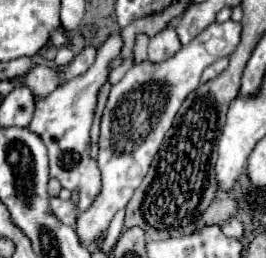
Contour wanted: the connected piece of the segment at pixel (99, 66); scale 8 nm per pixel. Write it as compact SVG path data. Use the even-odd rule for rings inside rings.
M112 32L106 42L98 48L94 64L88 68L86 74L58 86L52 94L46 98L36 100L34 118L30 122L30 130L42 138L42 142L48 148L50 158L50 178L60 180L62 188L70 192L78 192L80 196L80 210L88 210L88 206L94 202L94 198L100 192L100 168L98 162L90 156L90 128L96 112L98 92L106 84L110 74L110 62L120 56L120 50L124 46L122 34Z

